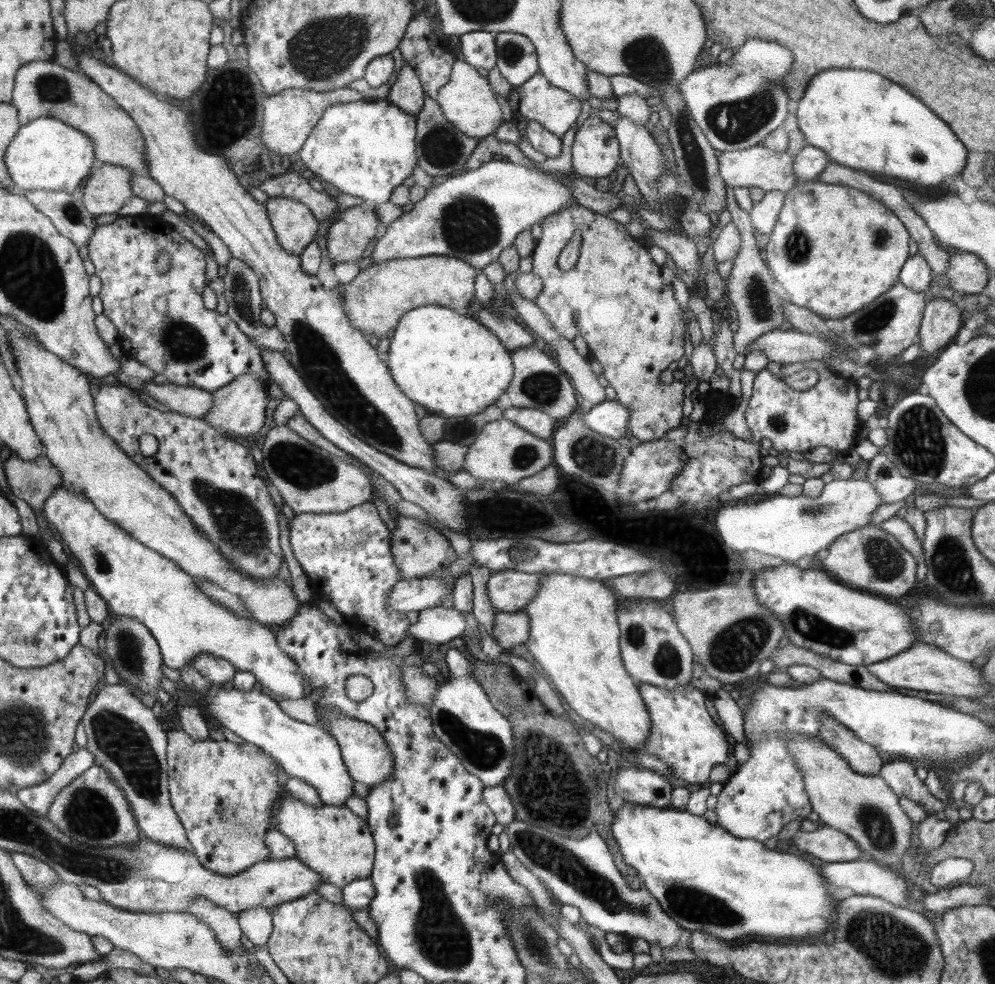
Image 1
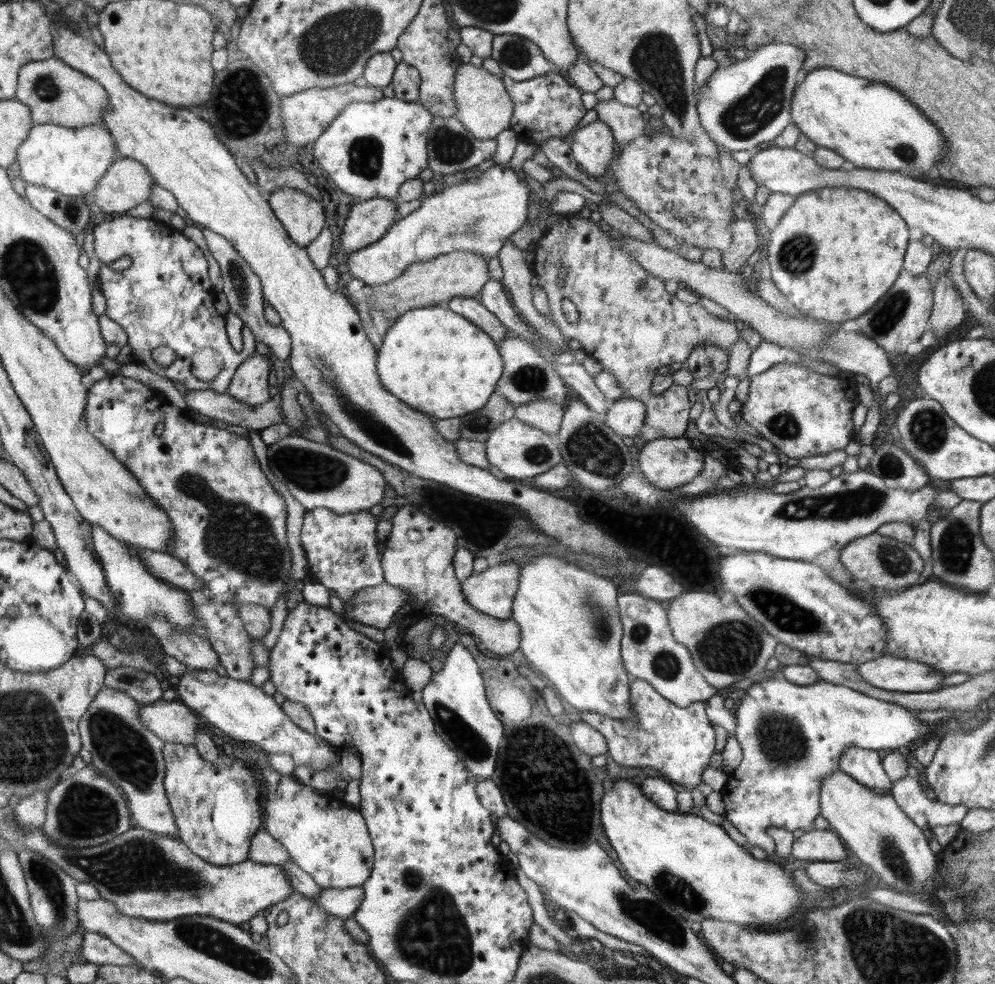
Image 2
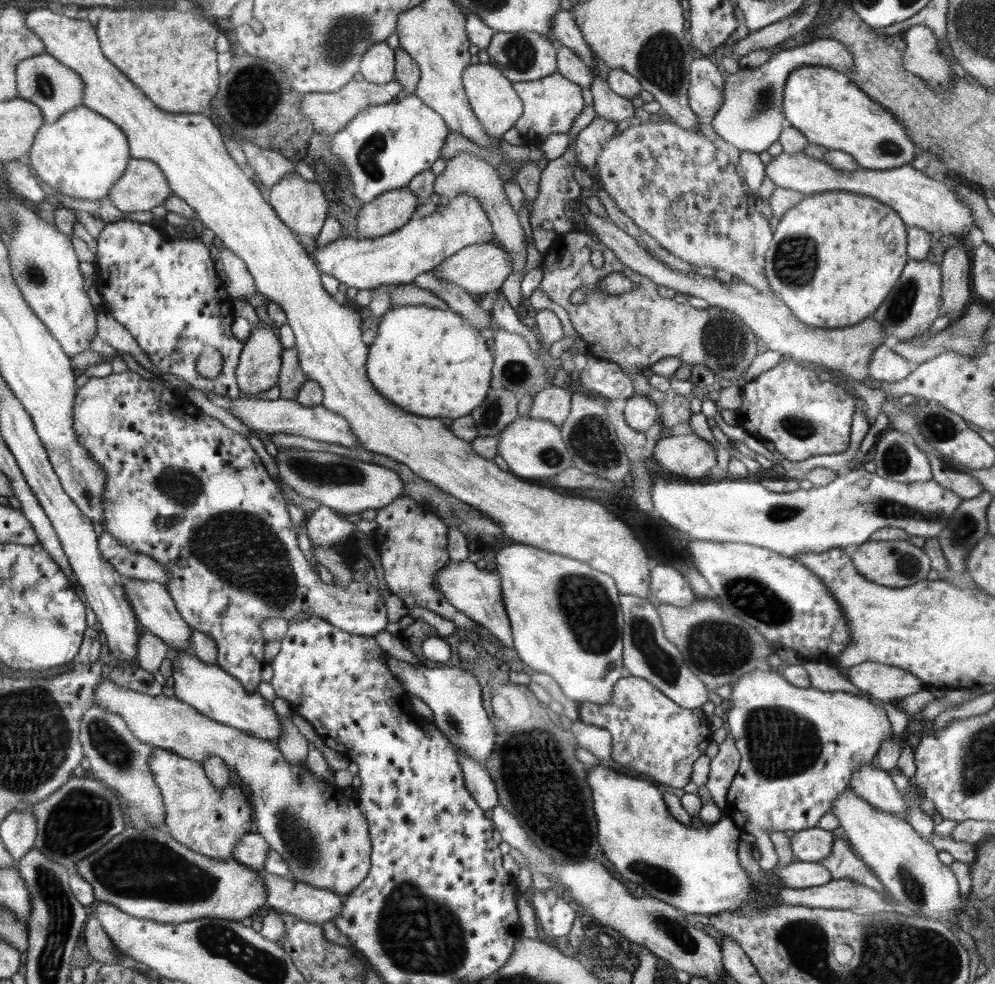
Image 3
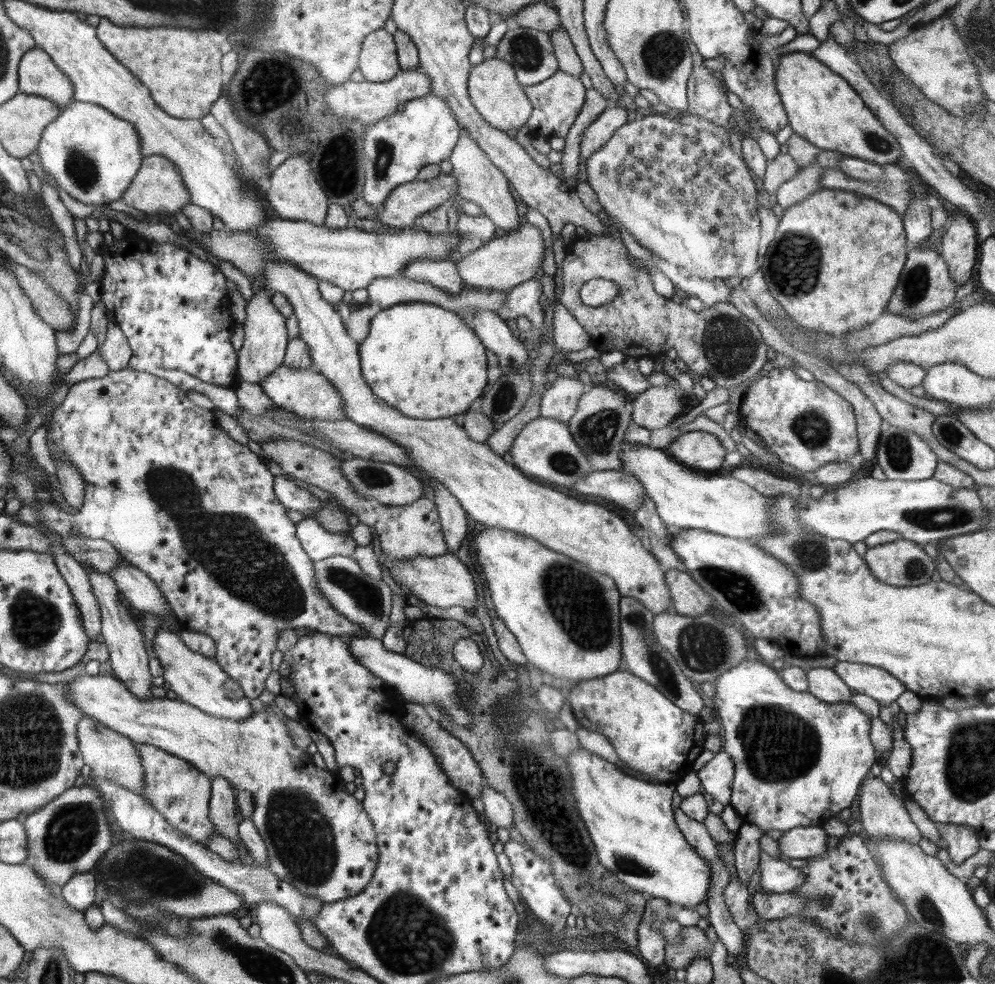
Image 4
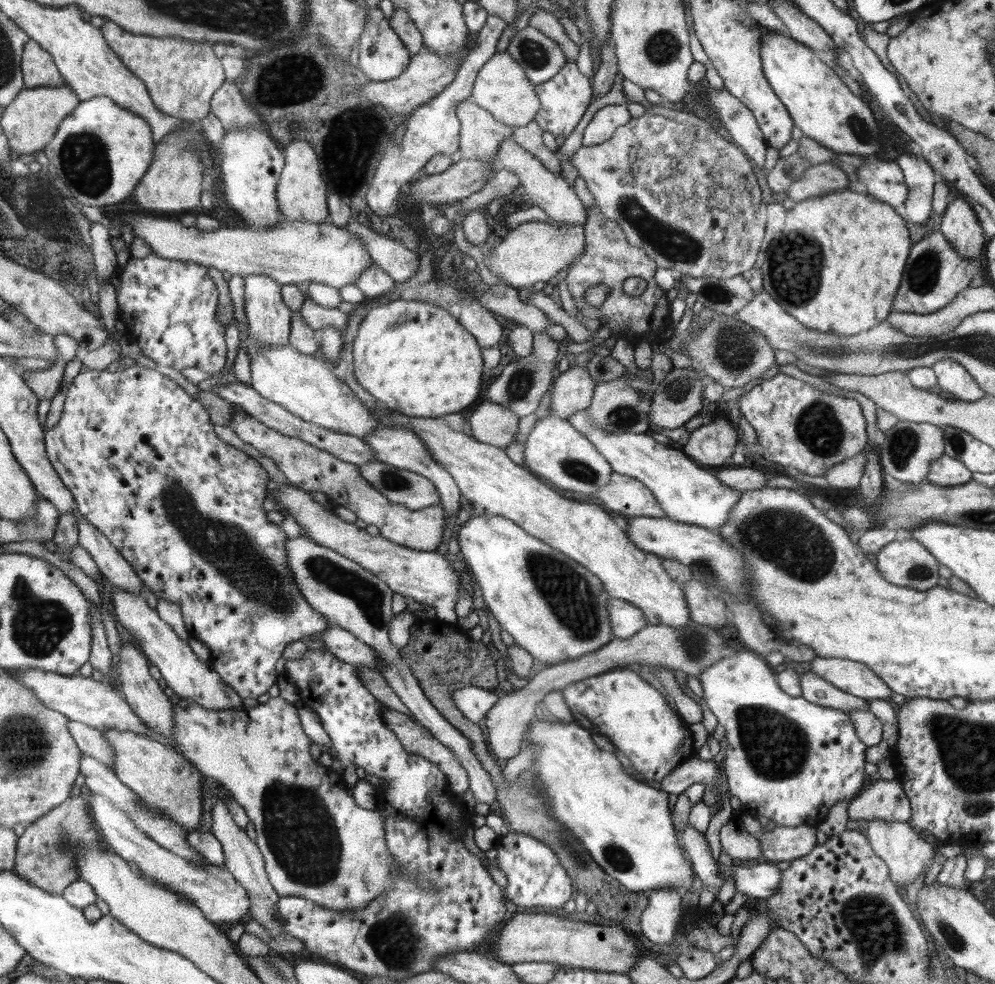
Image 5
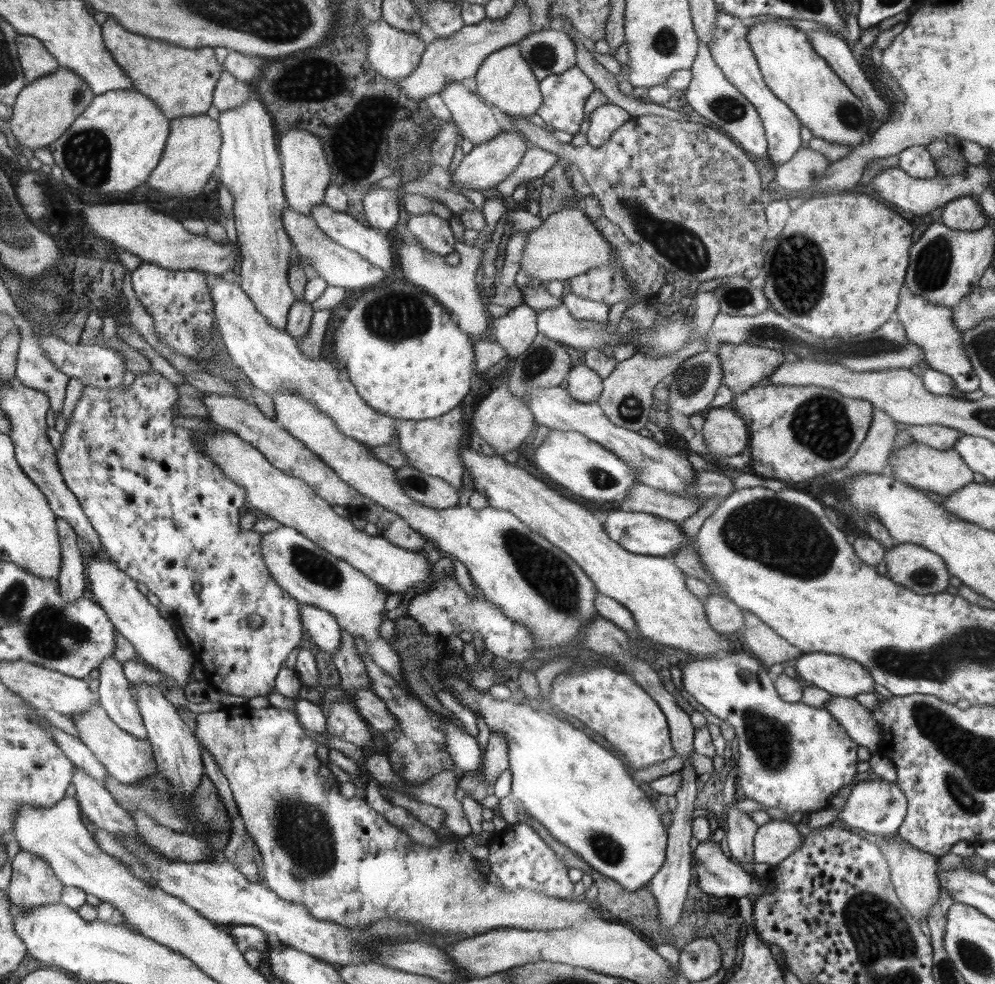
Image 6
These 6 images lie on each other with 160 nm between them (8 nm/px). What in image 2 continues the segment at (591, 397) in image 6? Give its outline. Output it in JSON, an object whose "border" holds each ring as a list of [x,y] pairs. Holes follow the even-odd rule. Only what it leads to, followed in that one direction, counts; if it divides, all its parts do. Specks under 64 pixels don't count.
{"border":[[[536,400],[516,406],[515,417],[555,437],[560,430],[564,411],[563,406],[554,404],[552,400]]]}

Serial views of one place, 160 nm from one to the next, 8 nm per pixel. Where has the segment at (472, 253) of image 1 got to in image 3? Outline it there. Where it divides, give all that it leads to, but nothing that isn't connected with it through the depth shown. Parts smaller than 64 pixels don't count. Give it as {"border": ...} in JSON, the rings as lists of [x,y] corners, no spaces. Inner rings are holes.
{"border":[[[461,192],[458,196],[450,199],[448,205],[437,205],[437,209],[428,216],[422,218],[411,219],[398,230],[379,237],[338,237],[331,243],[325,244],[323,247],[314,249],[314,239],[305,241],[306,249],[316,261],[318,270],[321,273],[332,275],[338,279],[341,284],[346,284],[350,288],[358,289],[375,289],[384,285],[404,285],[414,282],[416,276],[423,272],[432,271],[444,259],[450,258],[459,249],[475,245],[492,243],[495,232],[493,226],[488,220],[487,212],[483,211],[481,204],[475,196],[464,194]]]}

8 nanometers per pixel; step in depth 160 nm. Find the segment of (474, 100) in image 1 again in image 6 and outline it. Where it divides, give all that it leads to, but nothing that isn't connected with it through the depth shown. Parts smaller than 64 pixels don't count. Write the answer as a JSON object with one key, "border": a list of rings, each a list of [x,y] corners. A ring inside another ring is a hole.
{"border":[[[518,43],[489,54],[480,64],[475,78],[476,94],[486,104],[500,108],[508,116],[530,118],[533,114],[537,114],[538,108],[541,107],[543,96],[539,82],[530,65],[522,58]]]}

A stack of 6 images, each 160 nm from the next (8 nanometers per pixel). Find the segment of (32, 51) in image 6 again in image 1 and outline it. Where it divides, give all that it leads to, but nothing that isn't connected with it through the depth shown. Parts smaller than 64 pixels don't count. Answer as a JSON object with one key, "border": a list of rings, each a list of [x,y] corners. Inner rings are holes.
{"border":[[[54,60],[23,64],[15,74],[11,102],[18,109],[21,125],[40,117],[54,117],[78,129],[95,144],[98,162],[129,168],[134,174],[148,174],[145,144],[138,125],[91,78],[64,68]]]}

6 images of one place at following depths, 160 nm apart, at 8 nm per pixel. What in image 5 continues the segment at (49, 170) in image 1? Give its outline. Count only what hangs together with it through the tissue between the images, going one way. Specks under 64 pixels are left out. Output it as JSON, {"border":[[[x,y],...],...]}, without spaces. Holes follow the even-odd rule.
{"border":[[[107,96],[94,97],[82,101],[74,111],[64,117],[54,134],[54,139],[42,151],[49,162],[54,164],[57,175],[66,184],[66,188],[82,204],[97,207],[116,204],[131,195],[150,166],[156,145],[153,143],[150,129],[146,120],[126,108],[119,107]]]}

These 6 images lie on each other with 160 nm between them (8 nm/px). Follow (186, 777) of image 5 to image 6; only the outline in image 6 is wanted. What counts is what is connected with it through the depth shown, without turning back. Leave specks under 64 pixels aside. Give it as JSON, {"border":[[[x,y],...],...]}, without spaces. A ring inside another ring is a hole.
{"border":[[[100,706],[87,708],[82,714],[70,716],[75,724],[81,741],[95,754],[95,757],[105,766],[107,774],[113,776],[122,784],[134,784],[137,780],[156,775],[157,764],[153,757],[153,748],[148,740],[140,740],[130,732],[122,730],[107,715]]]}

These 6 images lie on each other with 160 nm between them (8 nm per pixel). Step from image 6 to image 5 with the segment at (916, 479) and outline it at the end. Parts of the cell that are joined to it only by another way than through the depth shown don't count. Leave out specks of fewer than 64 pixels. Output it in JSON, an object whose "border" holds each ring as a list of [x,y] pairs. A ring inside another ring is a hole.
{"border":[[[946,453],[939,456],[938,460],[934,460],[930,464],[930,472],[926,476],[928,482],[938,486],[953,487],[958,484],[972,481],[973,473],[966,469],[966,466],[951,458]]]}

